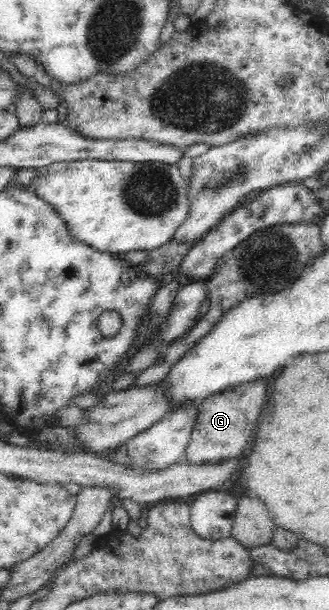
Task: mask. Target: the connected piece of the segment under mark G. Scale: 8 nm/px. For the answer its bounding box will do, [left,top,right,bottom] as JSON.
[182,378,268,466]

